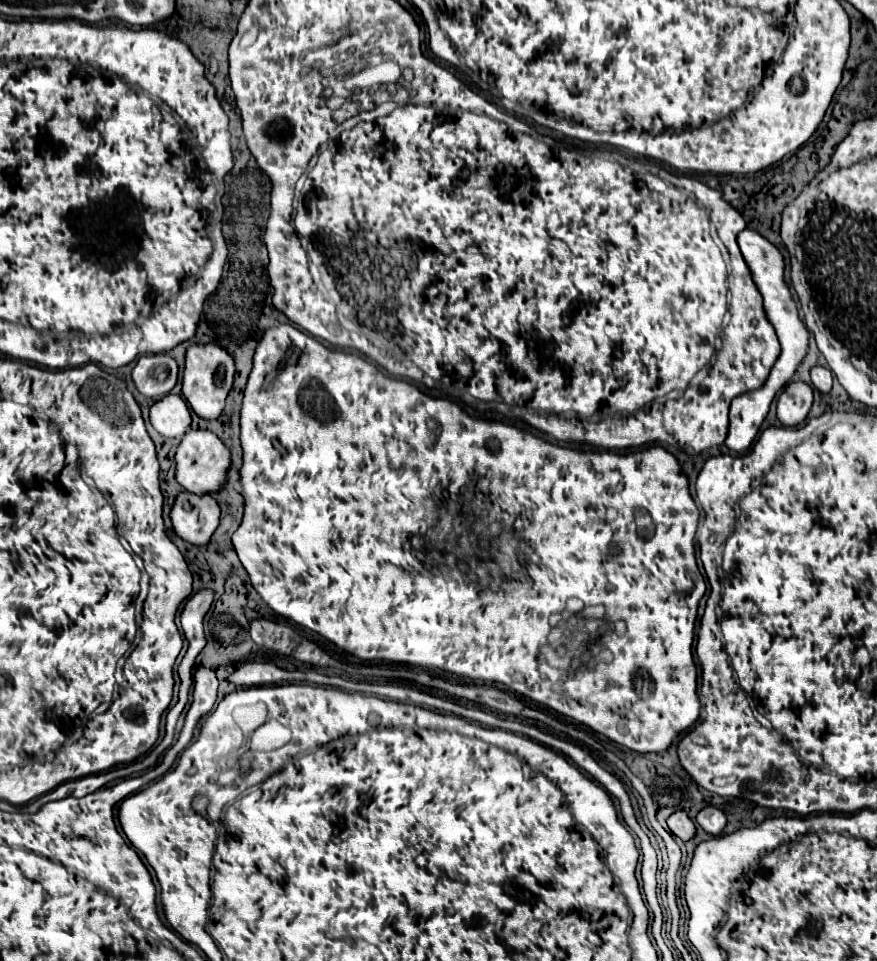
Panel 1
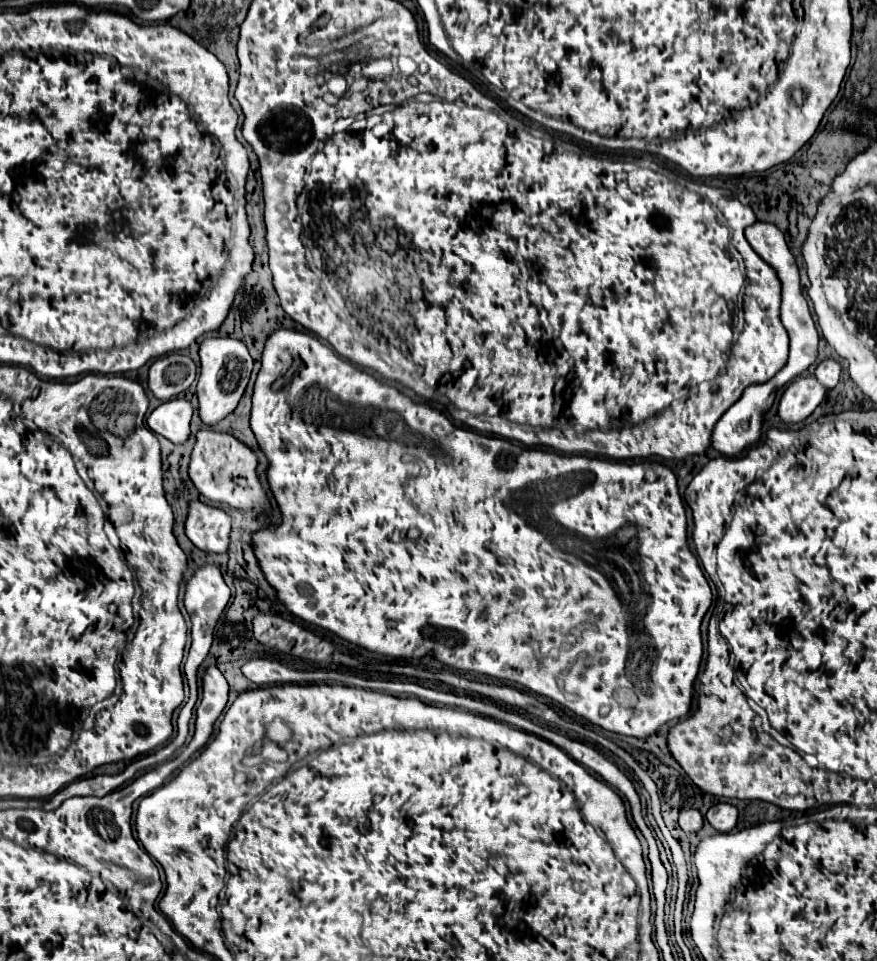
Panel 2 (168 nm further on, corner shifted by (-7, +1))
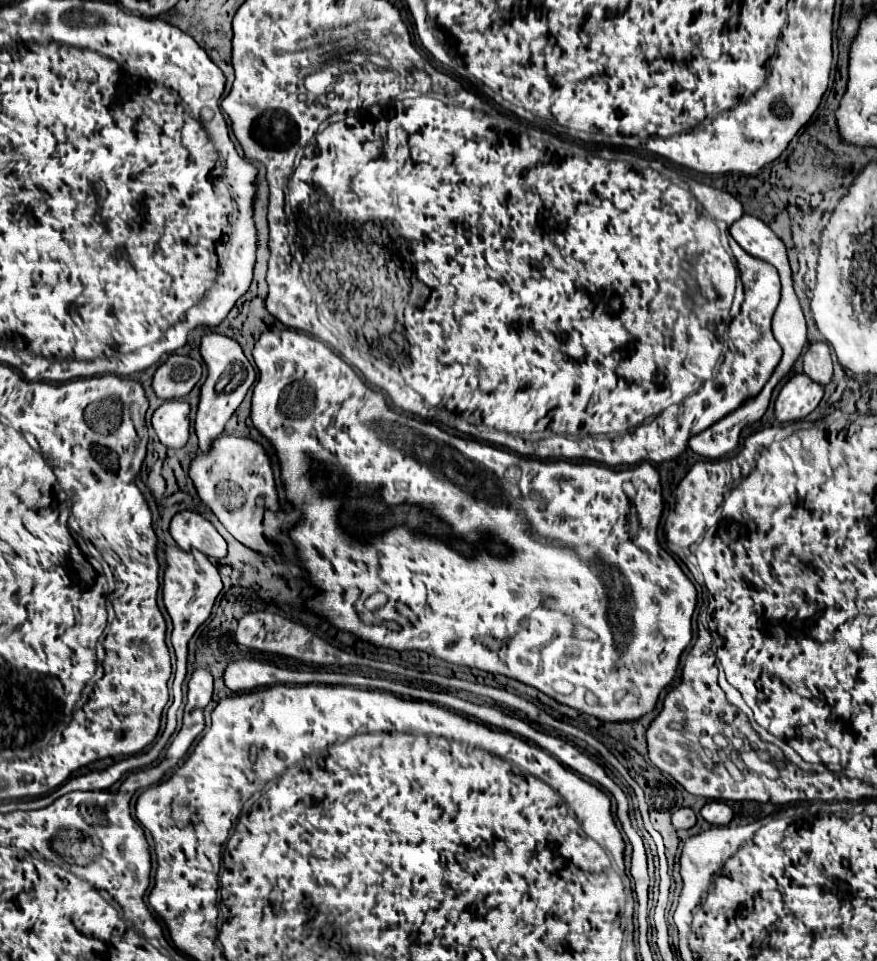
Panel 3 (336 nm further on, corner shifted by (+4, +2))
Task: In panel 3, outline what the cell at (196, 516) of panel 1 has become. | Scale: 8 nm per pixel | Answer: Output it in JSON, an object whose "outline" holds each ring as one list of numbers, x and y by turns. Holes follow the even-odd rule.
{"outline":[[194,510,178,512,170,522,170,534,182,550,200,550,208,558,226,556,226,540,210,520]]}

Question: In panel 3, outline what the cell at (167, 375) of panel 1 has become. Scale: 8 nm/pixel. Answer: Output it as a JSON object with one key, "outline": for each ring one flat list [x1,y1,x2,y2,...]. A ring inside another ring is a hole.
{"outline":[[170,354,164,364,160,364,152,378,152,388,158,398,172,400,186,396,202,376,200,362,190,356]]}

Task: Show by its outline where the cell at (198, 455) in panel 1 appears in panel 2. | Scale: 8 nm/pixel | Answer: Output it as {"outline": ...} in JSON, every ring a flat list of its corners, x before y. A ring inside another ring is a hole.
{"outline":[[203,429,197,433,197,441,195,441,195,449,189,465,189,477,205,499,213,503,215,501,225,503,241,511,255,511,261,515,261,513,269,513,271,505,259,481,257,465,259,465,259,459,255,451,245,443,241,443,239,439,227,433]]}

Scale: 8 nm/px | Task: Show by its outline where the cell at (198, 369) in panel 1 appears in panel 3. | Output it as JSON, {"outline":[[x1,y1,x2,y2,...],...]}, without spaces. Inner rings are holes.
{"outline":[[216,332,206,334,200,344,200,354,208,368,208,376,206,376,204,384,200,386,200,404,198,404,198,412,196,412,196,420,194,420,194,430,196,430,198,442,200,442,200,450,208,450,212,436,222,434,224,424,228,422,232,412,240,406,240,402,244,400,248,388,254,384,256,374,254,374,252,364,244,356,240,344,228,336,222,336]]}

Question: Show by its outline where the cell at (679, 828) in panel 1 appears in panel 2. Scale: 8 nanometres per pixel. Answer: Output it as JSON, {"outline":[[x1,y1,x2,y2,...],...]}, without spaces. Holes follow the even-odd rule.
{"outline":[[689,809,689,811,681,811,679,815,679,825,683,831,687,833,693,833,693,831,699,831,703,827,703,815,695,809]]}

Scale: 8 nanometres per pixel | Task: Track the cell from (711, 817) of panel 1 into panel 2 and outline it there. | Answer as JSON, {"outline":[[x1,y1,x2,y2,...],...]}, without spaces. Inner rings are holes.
{"outline":[[717,803,707,811,707,821,717,829,717,831,731,831,737,825,737,809,731,803]]}

